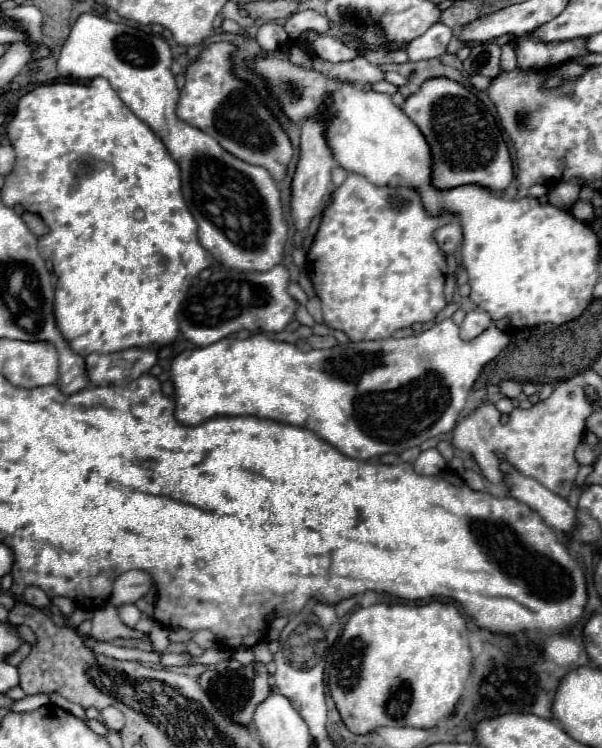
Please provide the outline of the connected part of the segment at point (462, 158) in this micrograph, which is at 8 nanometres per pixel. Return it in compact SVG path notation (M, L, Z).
M433 78L427 80L419 92L411 94L405 104L403 112L419 126L423 136L427 138L431 152L433 152L433 184L437 188L451 188L461 184L481 184L491 188L493 192L503 192L513 182L513 162L507 150L505 140L501 138L501 132L495 124L495 118L485 108L485 104L477 98L477 94L459 82L447 80L447 78Z

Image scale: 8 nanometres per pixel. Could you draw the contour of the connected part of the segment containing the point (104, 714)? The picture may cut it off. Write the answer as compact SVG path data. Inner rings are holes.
M113 706L101 710L101 720L107 726L107 730L113 730L113 732L119 732L123 728L123 724L125 724L125 716Z

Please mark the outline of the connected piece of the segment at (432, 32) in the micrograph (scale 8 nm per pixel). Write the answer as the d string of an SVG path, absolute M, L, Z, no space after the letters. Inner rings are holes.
M435 24L429 28L423 36L409 42L407 54L409 60L429 60L429 58L441 58L447 52L447 44L453 38L453 30L445 24Z

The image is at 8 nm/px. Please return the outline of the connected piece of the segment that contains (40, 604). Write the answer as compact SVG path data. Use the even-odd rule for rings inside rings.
M27 586L25 592L23 592L23 600L35 608L47 608L51 604L51 600L47 598L47 594L37 588L37 586Z

